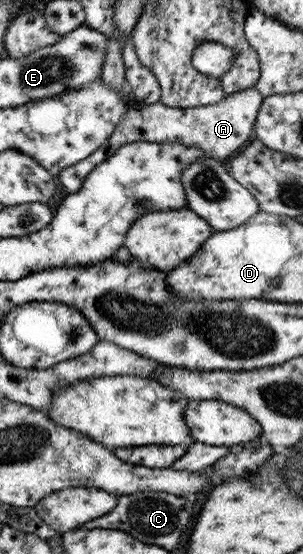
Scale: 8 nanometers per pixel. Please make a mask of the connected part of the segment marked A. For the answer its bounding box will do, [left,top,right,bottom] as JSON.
[59,87,262,192]

